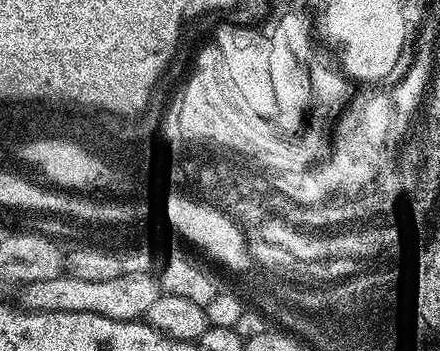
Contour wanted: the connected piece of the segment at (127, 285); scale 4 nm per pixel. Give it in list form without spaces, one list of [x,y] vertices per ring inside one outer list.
[[[66,272],[58,279],[41,280],[21,287],[17,305],[32,312],[92,312],[108,316],[113,322],[132,322],[141,319],[158,299],[160,282],[153,273],[119,276],[116,280],[80,280]]]

